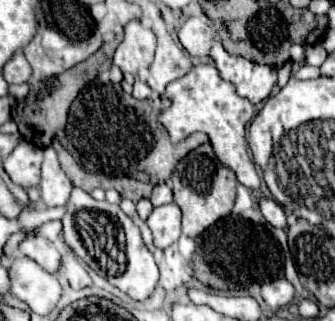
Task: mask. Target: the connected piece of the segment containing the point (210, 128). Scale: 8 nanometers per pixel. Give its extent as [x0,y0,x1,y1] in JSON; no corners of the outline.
[159,63,259,189]

